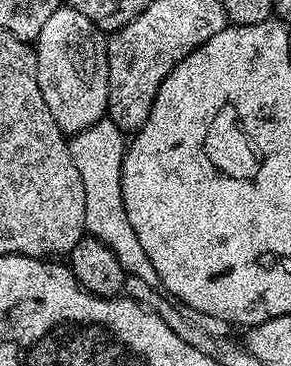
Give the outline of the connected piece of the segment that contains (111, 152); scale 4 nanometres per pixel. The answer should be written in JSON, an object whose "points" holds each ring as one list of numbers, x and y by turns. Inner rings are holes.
{"points":[[105,116,87,130,73,135,69,144,76,172,80,172,80,180,84,180,86,234,108,244,108,248,116,252,116,260,120,260,120,268,124,268,128,276,136,276,149,286,158,286,156,268,152,268,152,260,148,260,148,252,144,252,135,229,128,222,128,212,124,210,122,161,128,145,127,135,120,128,116,128,116,124,112,124,110,117]]}

